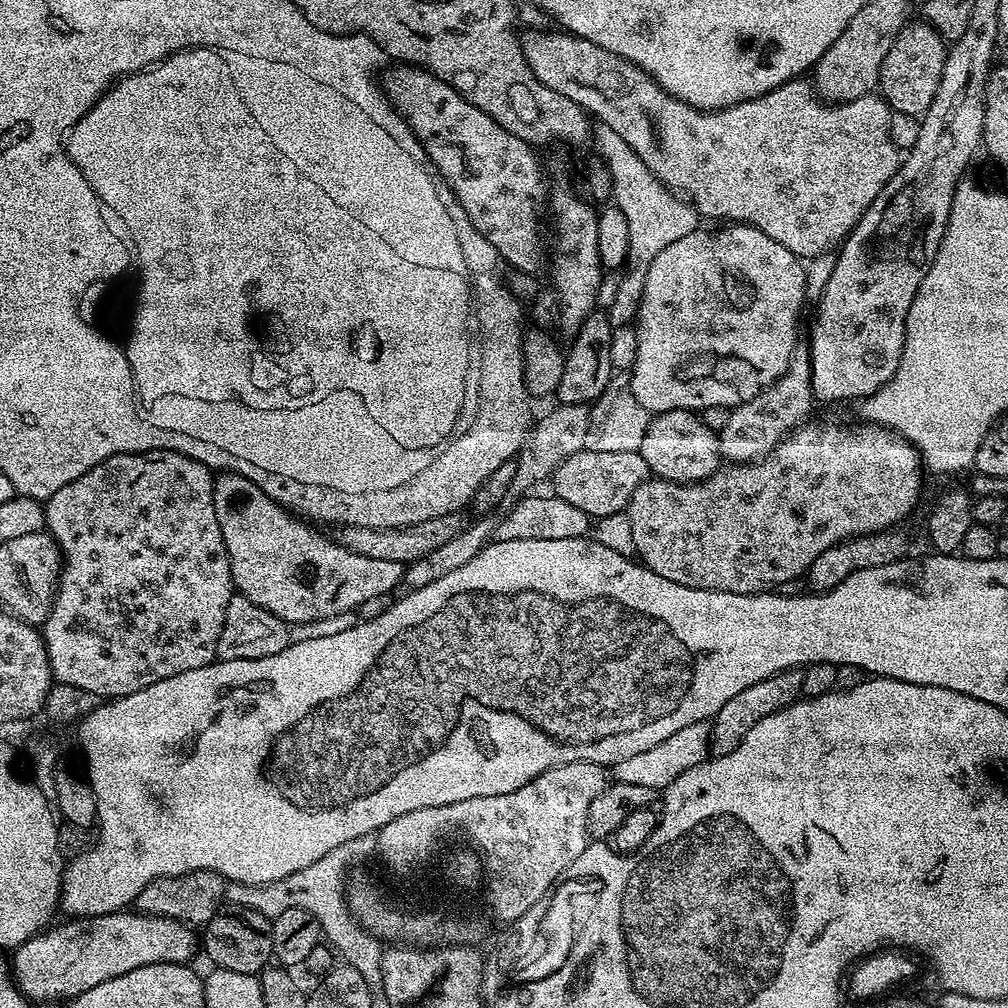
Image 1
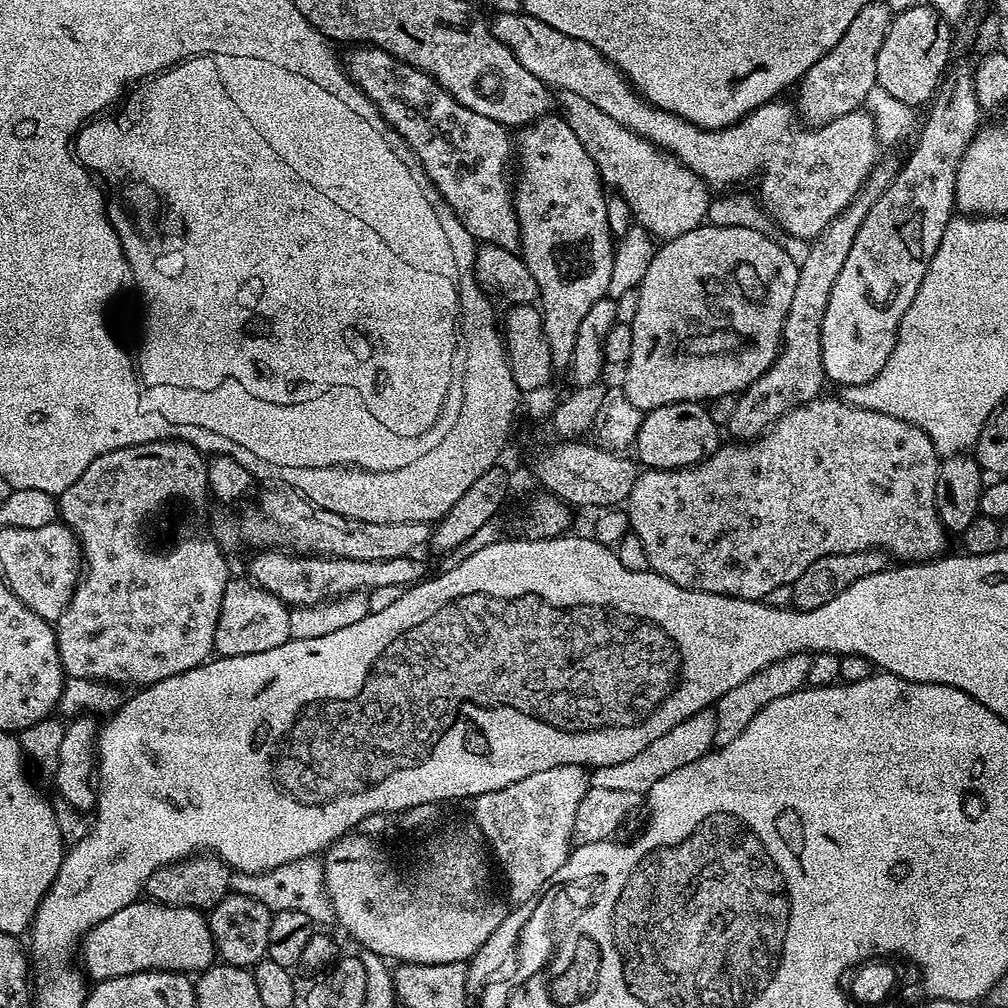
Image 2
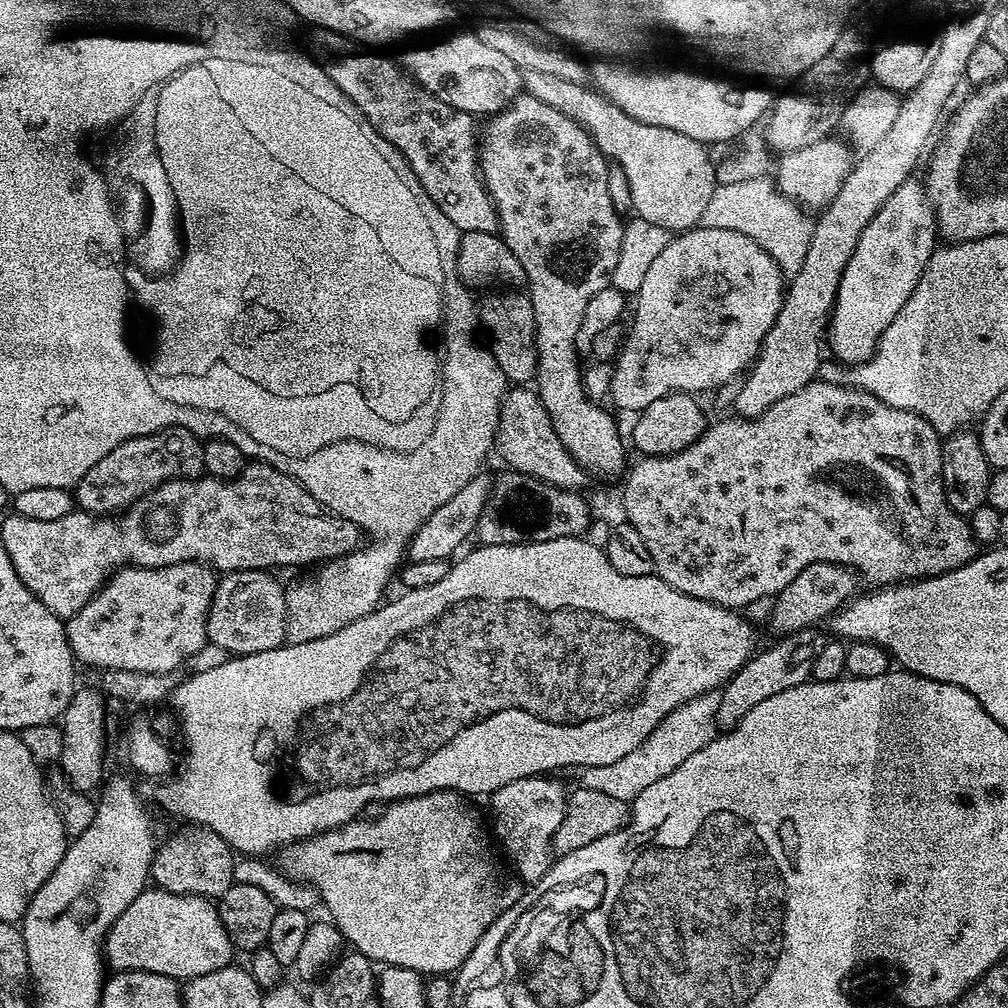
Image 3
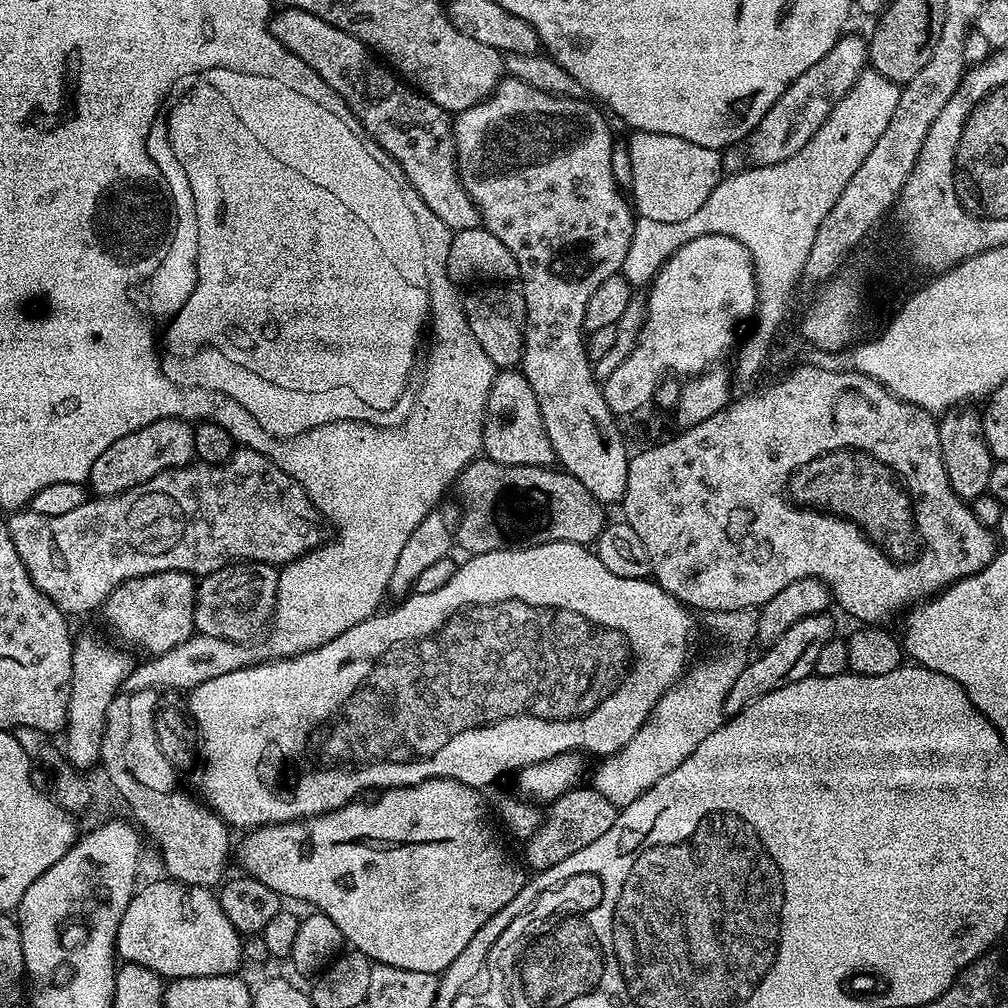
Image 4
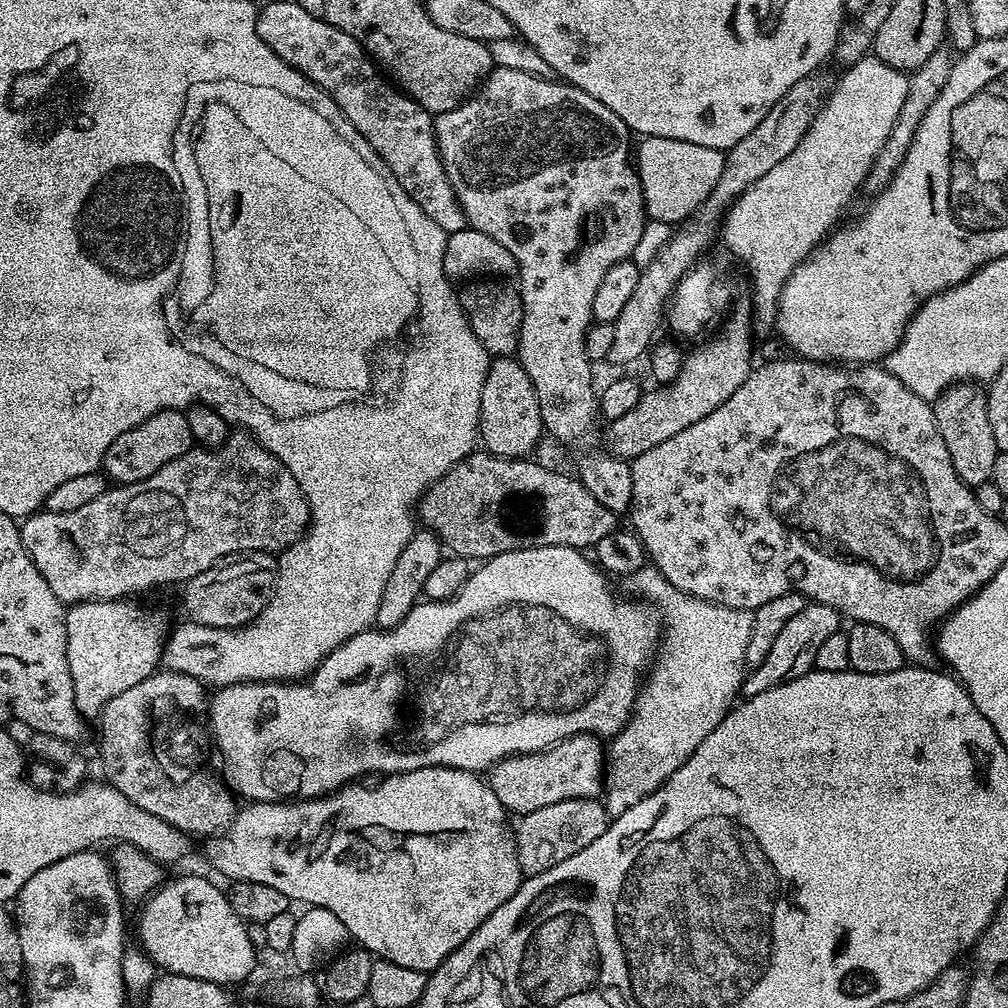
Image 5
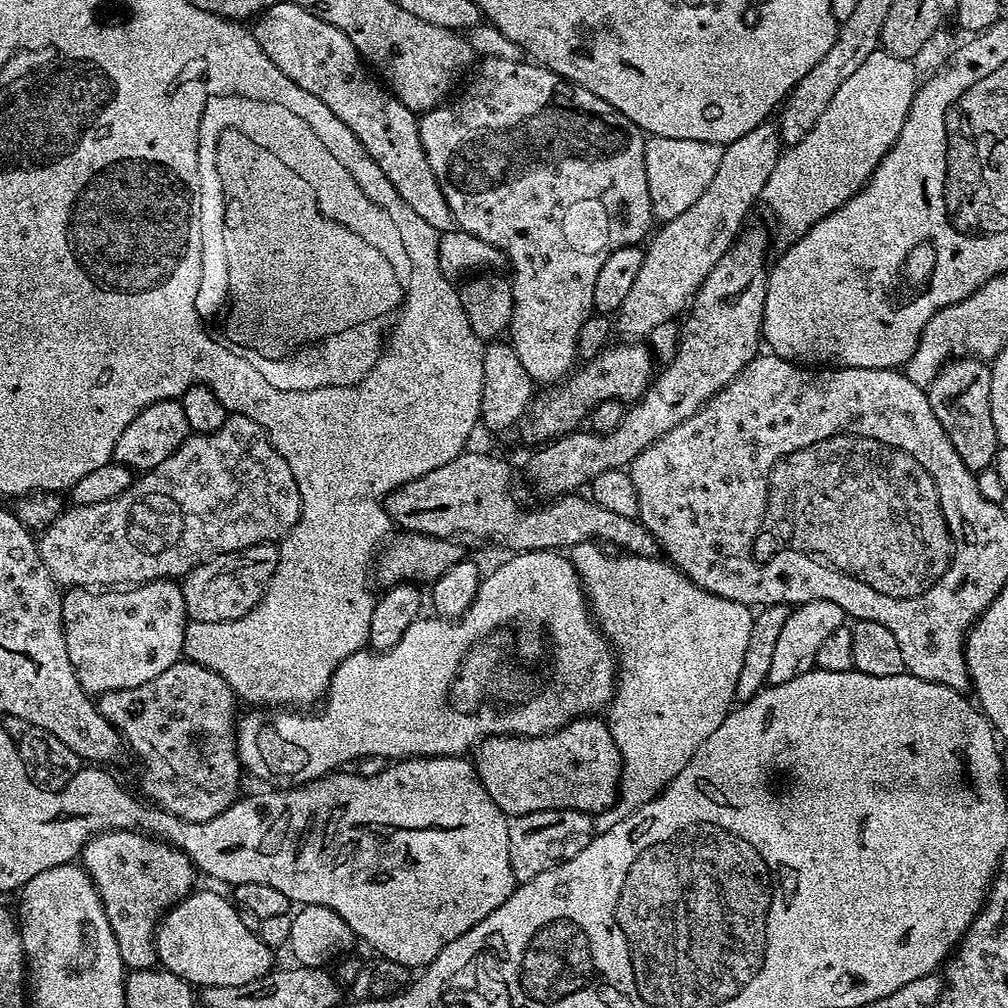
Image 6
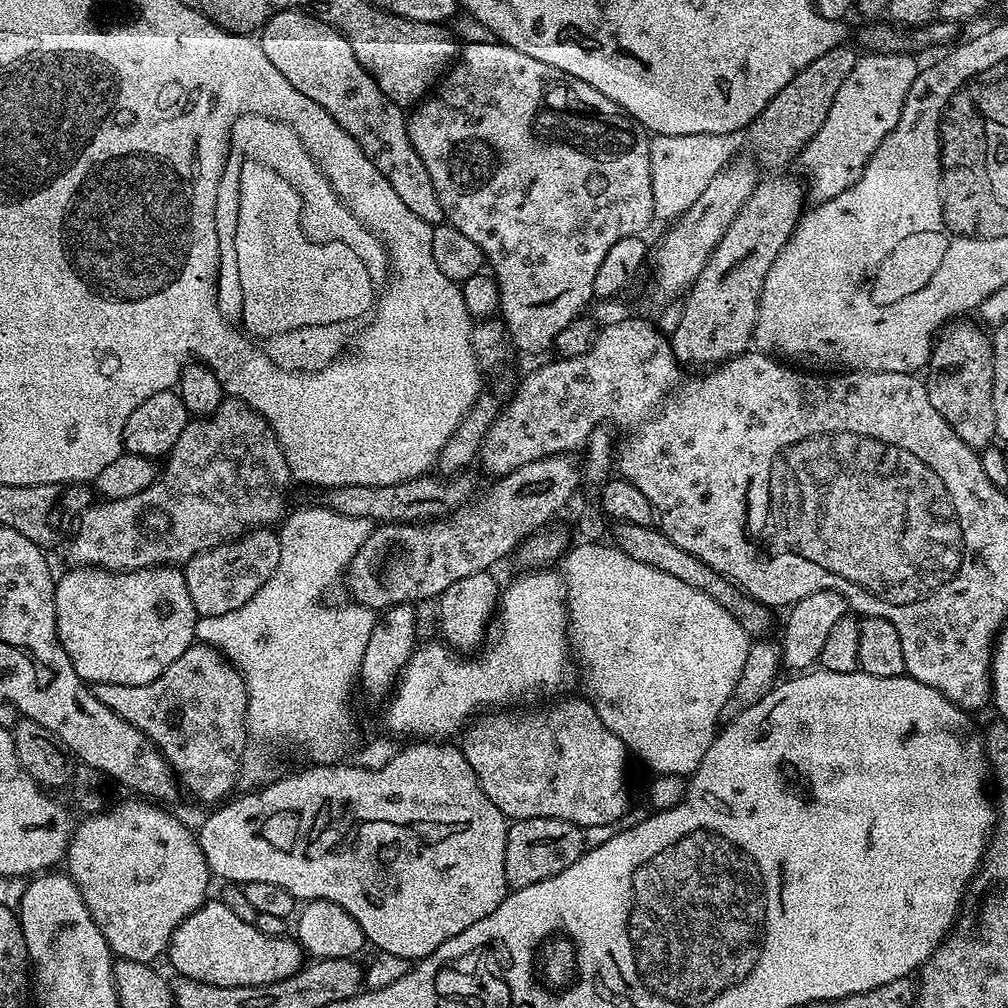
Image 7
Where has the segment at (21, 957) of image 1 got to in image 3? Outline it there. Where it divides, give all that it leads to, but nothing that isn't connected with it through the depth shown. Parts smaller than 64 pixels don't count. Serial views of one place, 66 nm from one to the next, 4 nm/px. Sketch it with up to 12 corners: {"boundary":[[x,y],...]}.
{"boundary":[[155,886],[104,938],[116,972],[187,982],[233,963],[213,901]]}

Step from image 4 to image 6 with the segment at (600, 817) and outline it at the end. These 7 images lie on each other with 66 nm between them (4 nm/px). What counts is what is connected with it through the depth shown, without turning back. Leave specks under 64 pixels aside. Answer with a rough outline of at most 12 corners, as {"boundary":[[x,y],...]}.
{"boundary":[[555,808],[511,817],[516,881],[582,854],[587,812]]}

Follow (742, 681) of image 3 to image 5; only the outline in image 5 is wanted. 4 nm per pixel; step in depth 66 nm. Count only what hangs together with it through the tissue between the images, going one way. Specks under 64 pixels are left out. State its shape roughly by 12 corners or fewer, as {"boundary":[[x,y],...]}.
{"boundary":[[805,603],[745,675],[745,697],[813,671],[841,631],[838,610]]}

